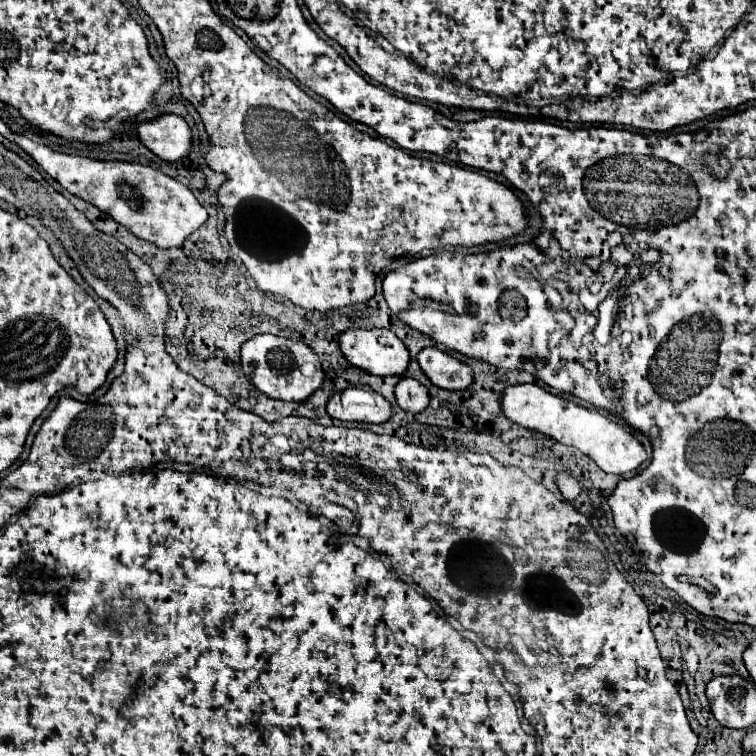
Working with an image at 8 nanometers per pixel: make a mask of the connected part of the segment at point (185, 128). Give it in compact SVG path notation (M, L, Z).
M164 114L138 128L140 142L166 162L178 162L190 154L192 130L182 116Z

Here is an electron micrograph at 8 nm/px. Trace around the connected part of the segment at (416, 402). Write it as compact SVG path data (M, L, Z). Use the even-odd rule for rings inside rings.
M402 378L394 390L396 394L396 402L402 410L406 412L422 412L428 402L430 402L430 396L428 396L428 390L426 386L422 386L418 380L414 378Z

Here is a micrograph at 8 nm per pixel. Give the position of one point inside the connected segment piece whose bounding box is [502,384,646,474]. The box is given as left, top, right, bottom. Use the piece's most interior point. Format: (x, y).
(613, 447)

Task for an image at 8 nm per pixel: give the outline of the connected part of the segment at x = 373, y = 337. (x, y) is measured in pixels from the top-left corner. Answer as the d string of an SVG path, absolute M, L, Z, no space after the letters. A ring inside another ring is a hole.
M386 328L346 330L340 334L340 348L350 364L376 376L402 376L410 362L406 346Z

